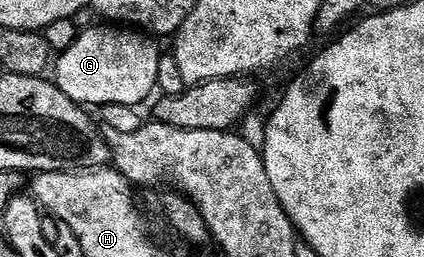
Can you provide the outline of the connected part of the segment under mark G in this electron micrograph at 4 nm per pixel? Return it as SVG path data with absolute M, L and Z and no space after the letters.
M96 25L84 28L77 41L56 58L54 82L70 100L82 107L105 104L139 107L157 89L161 51L153 43L146 34L125 27Z

